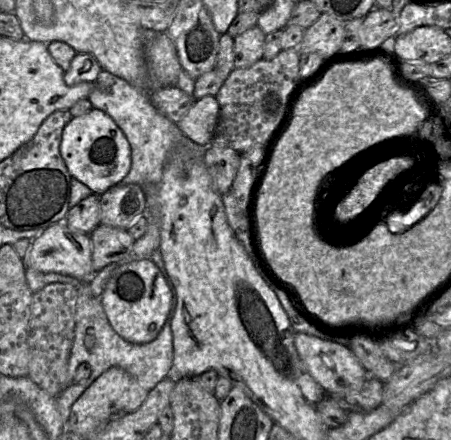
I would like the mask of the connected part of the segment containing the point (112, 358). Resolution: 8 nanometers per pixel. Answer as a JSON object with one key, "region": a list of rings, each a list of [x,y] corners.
{"region":[[[83,283],[78,288],[78,299],[75,316],[75,332],[72,349],[68,363],[68,374],[70,379],[74,379],[77,368],[82,363],[88,363],[91,366],[91,375],[87,379],[88,384],[92,384],[102,373],[111,367],[119,367],[133,376],[137,382],[148,392],[152,390],[159,382],[168,377],[173,363],[173,335],[171,330],[171,321],[175,313],[176,297],[171,305],[167,320],[155,340],[146,344],[133,344],[120,337],[112,328],[107,315],[103,309],[101,299],[93,295],[88,283]]]}

